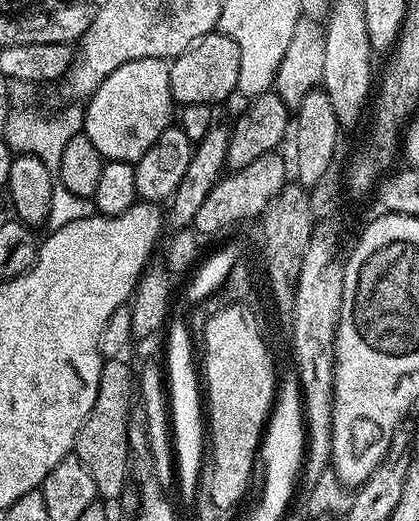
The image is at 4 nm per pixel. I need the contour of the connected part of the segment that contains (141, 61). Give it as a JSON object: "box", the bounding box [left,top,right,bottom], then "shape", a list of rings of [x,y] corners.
{"box":[83,58,177,161],"shape":[[[137,58],[117,66],[101,86],[86,101],[83,114],[83,132],[97,146],[104,161],[140,160],[161,138],[161,134],[172,127],[177,105],[169,90],[168,61],[157,58]]]}

